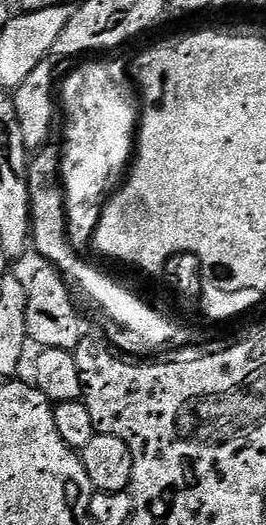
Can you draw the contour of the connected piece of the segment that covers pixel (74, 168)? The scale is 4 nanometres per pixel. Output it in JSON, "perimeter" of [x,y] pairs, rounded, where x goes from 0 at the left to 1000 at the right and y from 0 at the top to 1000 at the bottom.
{"perimeter":[[[312,122],[286,137],[267,137],[252,145],[252,154],[229,160],[229,198],[252,204],[252,229],[267,238],[252,244],[252,282],[233,284],[237,293],[237,354],[256,390],[282,389],[372,389],[398,390],[410,375],[451,356],[455,345],[466,341],[470,330],[481,326],[485,314],[500,305],[500,269],[515,259],[515,198],[492,192],[492,175],[462,162],[462,137],[447,130],[414,130],[402,122]]]}

